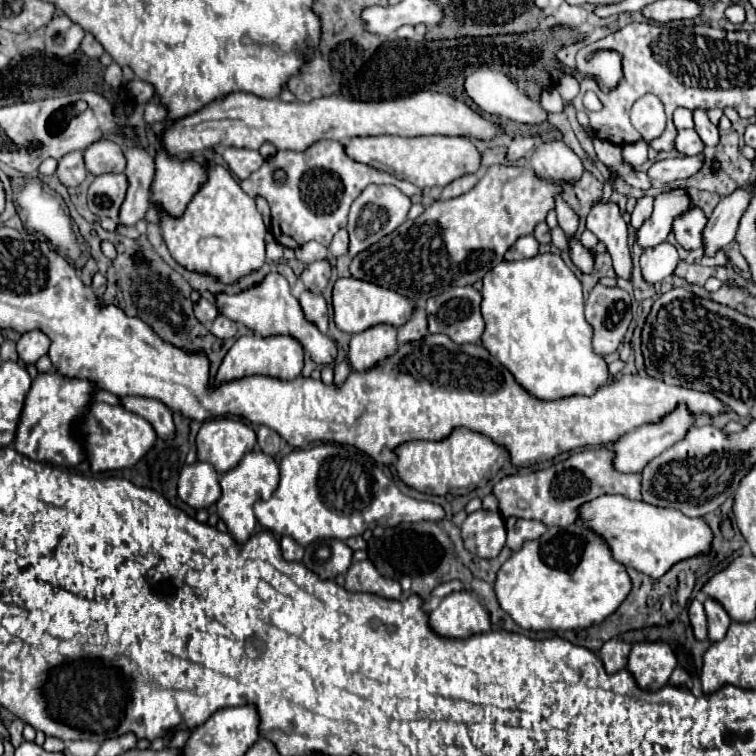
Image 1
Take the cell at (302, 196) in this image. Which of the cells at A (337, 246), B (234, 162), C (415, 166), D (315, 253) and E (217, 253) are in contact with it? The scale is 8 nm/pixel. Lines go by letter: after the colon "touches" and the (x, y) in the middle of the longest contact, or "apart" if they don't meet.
A: touches (334, 234)
B: touches (252, 172)
C: touches (382, 170)
D: touches (311, 241)
E: touches (246, 192)

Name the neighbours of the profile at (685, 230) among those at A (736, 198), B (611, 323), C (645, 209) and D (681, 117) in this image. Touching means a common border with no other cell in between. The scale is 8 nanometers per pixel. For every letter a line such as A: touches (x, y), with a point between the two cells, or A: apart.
A: touches (703, 232)
B: apart
C: apart
D: apart

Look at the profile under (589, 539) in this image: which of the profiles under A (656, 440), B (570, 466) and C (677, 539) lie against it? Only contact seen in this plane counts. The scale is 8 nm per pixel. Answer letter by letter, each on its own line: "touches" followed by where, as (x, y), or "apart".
A: apart
B: touches (562, 526)
C: touches (604, 543)

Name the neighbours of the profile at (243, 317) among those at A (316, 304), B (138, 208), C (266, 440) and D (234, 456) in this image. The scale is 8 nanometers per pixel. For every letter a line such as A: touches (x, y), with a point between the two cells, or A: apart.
A: touches (307, 319)
B: apart
C: apart
D: apart

